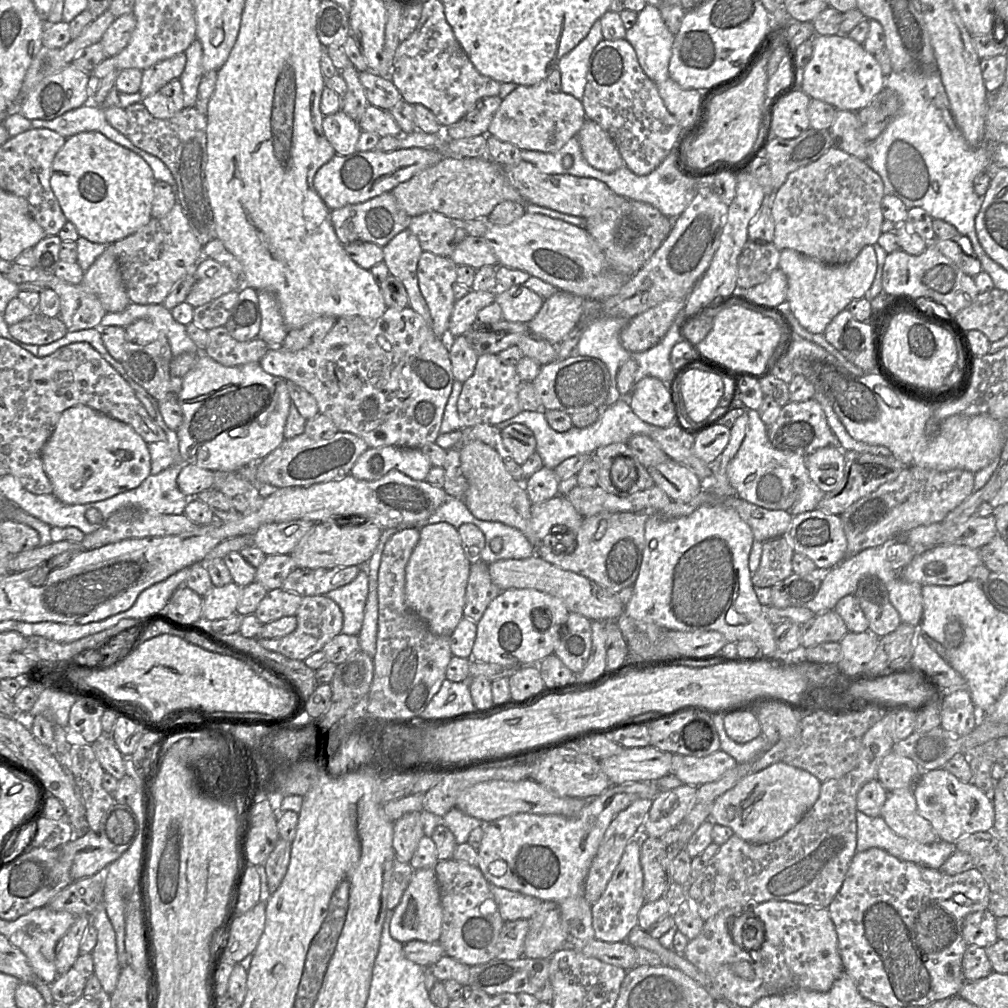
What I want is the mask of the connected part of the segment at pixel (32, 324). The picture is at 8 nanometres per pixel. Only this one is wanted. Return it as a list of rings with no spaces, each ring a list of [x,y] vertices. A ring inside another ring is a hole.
[[[35,311],[31,316],[8,326],[8,331],[21,342],[42,346],[64,337],[68,329],[59,316],[48,317]]]

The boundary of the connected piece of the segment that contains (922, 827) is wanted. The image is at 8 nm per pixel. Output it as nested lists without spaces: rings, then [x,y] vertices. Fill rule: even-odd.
[[[911,788],[889,792],[880,816],[892,831],[903,838],[921,844],[938,840],[930,823],[919,815]]]

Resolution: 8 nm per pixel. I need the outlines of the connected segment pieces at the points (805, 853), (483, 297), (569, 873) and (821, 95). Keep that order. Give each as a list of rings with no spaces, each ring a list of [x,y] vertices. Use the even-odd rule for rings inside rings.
[[[883,713],[882,718],[863,736],[857,766],[839,779],[821,785],[820,795],[801,821],[781,838],[766,844],[749,843],[735,833],[720,846],[700,875],[688,885],[687,899],[706,922],[728,907],[756,905],[767,901],[787,901],[815,908],[828,908],[839,892],[857,846],[857,794],[869,781],[877,780],[883,758],[893,749],[895,713]]]
[[[496,290],[469,292],[455,301],[448,326],[448,339],[464,335],[476,321],[477,313],[495,301]]]
[[[635,781],[635,782],[626,782],[623,784],[615,784],[611,785],[607,788],[602,794],[597,797],[590,799],[590,801],[582,808],[579,815],[577,817],[567,818],[561,815],[549,814],[532,814],[532,813],[517,813],[512,815],[503,816],[494,821],[484,823],[483,824],[483,837],[481,843],[477,849],[478,852],[478,863],[477,867],[483,874],[483,876],[487,879],[487,881],[491,885],[495,885],[501,888],[505,888],[512,891],[517,891],[522,894],[532,896],[538,898],[542,901],[554,901],[559,905],[561,919],[563,924],[565,925],[566,930],[571,938],[571,941],[575,943],[585,943],[594,938],[594,930],[592,926],[592,905],[588,903],[588,901],[584,897],[584,882],[591,865],[591,862],[594,856],[597,853],[599,845],[603,839],[605,831],[607,830],[611,820],[614,818],[616,814],[618,814],[621,810],[627,808],[634,801],[639,799],[651,799],[653,800],[660,792],[656,781]]]
[[[818,35],[812,38],[813,54],[808,64],[800,70],[800,90],[811,99],[818,99],[832,105],[836,110],[857,112],[866,107],[884,88],[885,76],[874,55],[847,35]]]

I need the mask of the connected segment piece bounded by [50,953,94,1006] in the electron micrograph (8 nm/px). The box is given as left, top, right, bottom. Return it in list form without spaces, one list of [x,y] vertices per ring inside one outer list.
[[[80,954],[69,971],[58,976],[50,985],[53,1001],[68,1006],[80,999],[92,974],[94,974],[92,954]]]

